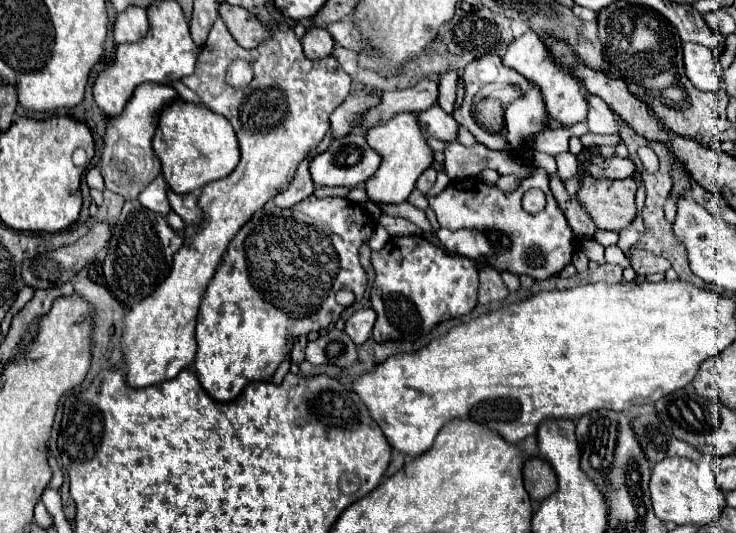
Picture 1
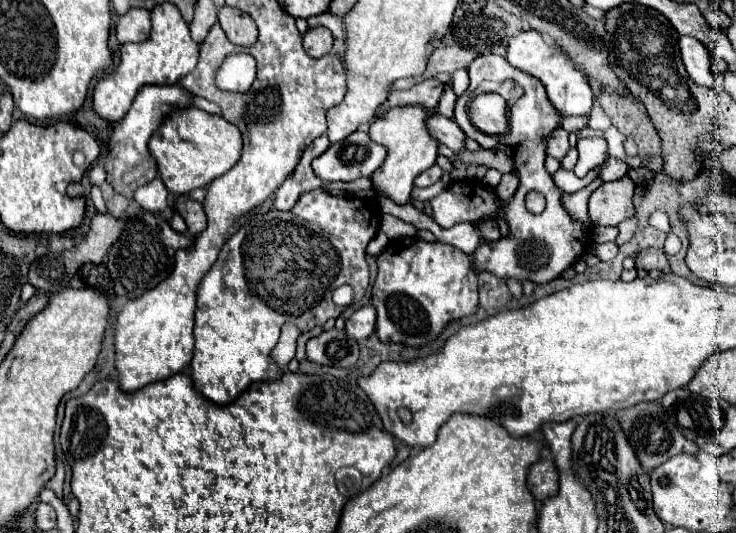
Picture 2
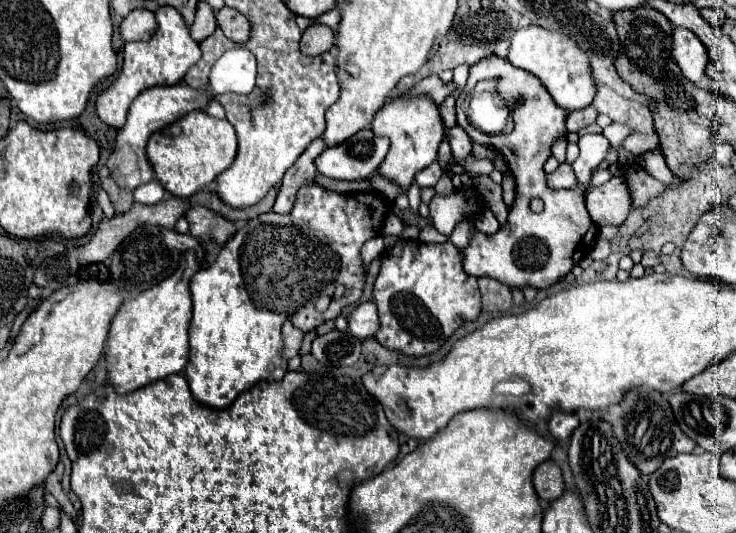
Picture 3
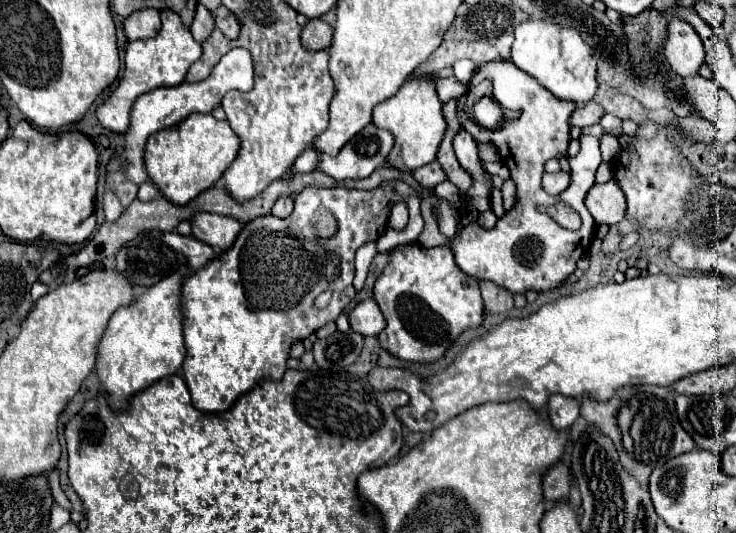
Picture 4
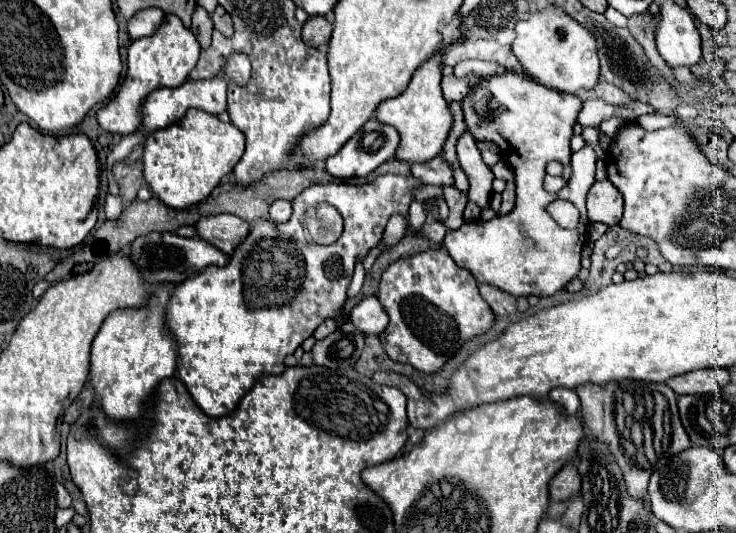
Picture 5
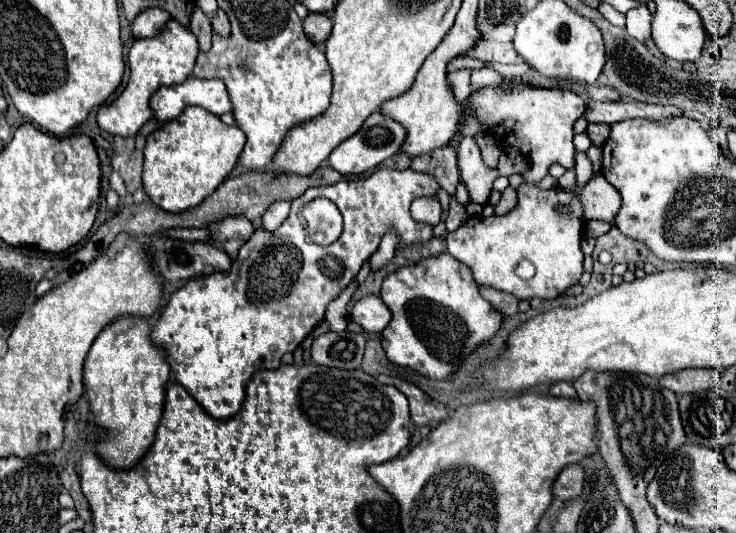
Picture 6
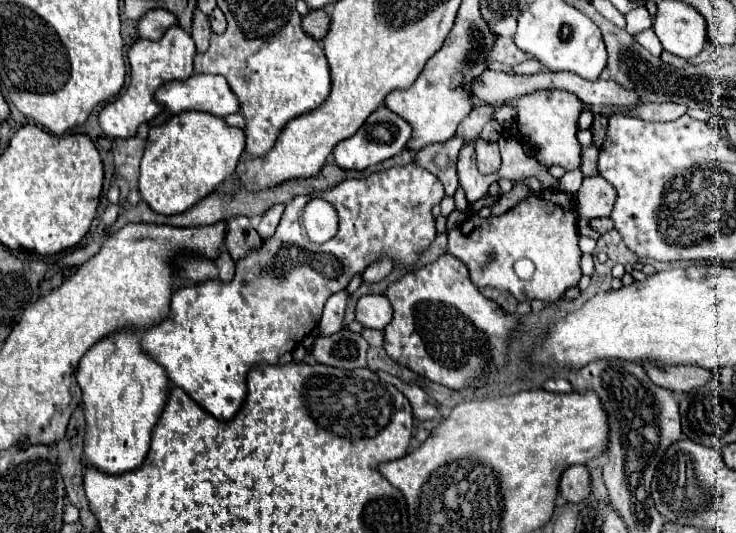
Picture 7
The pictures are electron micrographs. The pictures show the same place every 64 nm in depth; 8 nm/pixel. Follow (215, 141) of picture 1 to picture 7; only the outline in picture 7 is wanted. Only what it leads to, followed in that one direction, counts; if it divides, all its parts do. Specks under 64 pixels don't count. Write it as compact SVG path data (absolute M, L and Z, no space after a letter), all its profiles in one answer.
M200 110L172 116L162 126L150 128L138 182L142 200L160 214L182 214L212 194L234 172L244 146L244 130L228 126L218 116Z

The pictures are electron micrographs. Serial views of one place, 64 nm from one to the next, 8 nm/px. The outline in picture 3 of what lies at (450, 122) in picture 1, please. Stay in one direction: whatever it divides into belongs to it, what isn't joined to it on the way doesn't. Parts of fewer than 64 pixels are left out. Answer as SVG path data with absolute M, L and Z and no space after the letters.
M460 126L446 128L446 136L448 136L448 144L450 144L454 156L458 156L458 158L466 158L466 156L470 156L472 140L468 138L468 134L466 134Z

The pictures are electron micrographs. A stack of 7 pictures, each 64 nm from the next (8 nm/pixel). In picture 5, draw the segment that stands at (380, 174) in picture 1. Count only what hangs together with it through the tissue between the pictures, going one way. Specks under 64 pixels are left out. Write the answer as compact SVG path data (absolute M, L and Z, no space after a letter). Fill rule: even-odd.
M434 54L428 62L424 62L414 72L408 88L400 96L384 100L376 108L376 120L394 126L400 132L400 144L398 144L396 156L394 156L396 160L416 164L416 162L428 162L440 154L444 140L452 126L452 114L448 110L448 102L442 96L440 80L442 80L440 58L438 58L438 54ZM394 214L390 220L388 220L388 226L386 226L386 232L384 232L384 240L386 240L386 248L392 248L394 244L398 244L406 234L406 216L404 214Z

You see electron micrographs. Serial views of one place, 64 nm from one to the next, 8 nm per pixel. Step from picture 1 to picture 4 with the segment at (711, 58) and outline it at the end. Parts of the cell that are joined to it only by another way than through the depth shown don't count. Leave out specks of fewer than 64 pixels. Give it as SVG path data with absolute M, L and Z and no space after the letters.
M676 16L668 18L668 42L664 44L664 56L668 66L682 78L698 76L698 70L706 60L702 40L694 28L684 20L676 20Z

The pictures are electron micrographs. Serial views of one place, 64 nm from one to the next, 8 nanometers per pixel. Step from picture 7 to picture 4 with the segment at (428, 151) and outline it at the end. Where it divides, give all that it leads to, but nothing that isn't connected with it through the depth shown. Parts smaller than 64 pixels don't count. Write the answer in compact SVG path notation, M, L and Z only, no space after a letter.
M436 160L426 164L426 166L422 166L422 168L416 168L412 174L424 188L434 188L436 184L446 180L446 174L444 174L444 170L440 168L440 164Z

